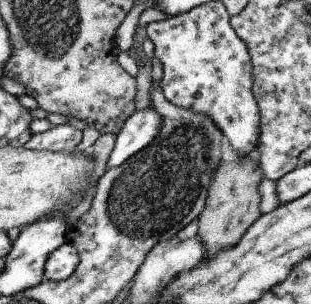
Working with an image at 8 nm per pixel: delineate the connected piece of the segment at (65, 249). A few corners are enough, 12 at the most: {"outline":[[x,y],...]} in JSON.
{"outline":[[62,243],[48,254],[43,280],[62,282],[72,276],[78,250]]}

